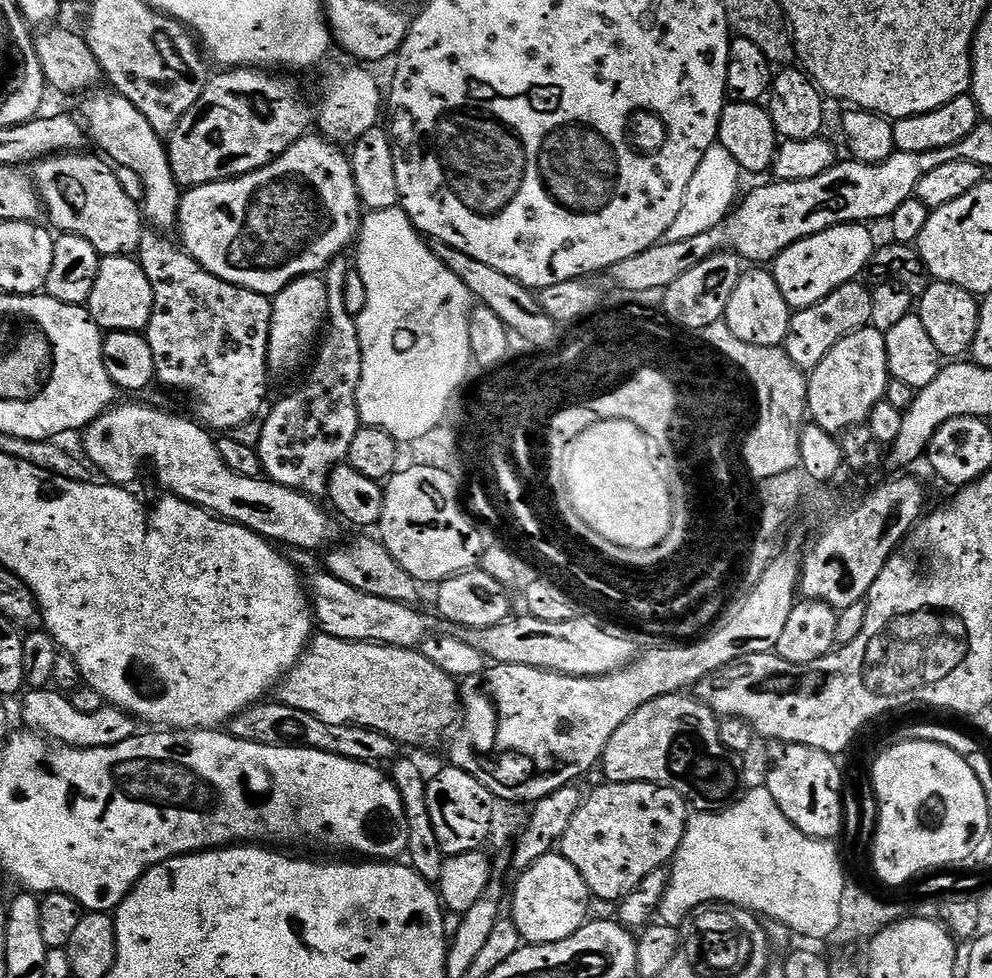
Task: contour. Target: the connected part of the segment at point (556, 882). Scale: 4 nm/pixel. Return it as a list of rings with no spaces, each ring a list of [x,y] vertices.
[[[559,854],[546,855],[534,861],[516,877],[516,889],[511,889],[512,913],[510,919],[520,932],[525,945],[553,944],[570,938],[582,925],[588,923],[588,900],[590,893],[582,874],[566,857]]]

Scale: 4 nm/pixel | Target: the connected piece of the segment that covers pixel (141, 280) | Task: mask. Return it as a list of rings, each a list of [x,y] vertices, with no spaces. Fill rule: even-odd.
[[[128,254],[105,256],[101,259],[94,290],[90,290],[90,298],[86,305],[89,316],[94,318],[101,330],[143,333],[152,317],[153,306],[152,287],[140,268],[139,259]]]

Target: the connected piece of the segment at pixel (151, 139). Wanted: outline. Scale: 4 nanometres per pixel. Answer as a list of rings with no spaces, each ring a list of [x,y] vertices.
[[[115,90],[100,91],[91,93],[92,104],[88,104],[87,131],[91,139],[92,136],[96,139],[97,146],[101,148],[99,151],[113,165],[134,170],[134,174],[142,178],[144,187],[142,215],[153,229],[168,234],[171,228],[173,231],[177,227],[180,218],[182,188],[176,183],[172,173],[165,141],[154,130],[154,126],[146,122],[142,110],[138,110],[134,102],[130,102]]]

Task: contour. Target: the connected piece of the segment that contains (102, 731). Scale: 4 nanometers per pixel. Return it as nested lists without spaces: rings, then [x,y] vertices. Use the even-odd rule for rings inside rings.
[[[32,690],[24,700],[24,720],[29,729],[49,741],[69,748],[113,748],[118,742],[126,742],[137,735],[137,721],[127,712],[115,706],[106,706],[94,714],[82,714],[76,710],[67,695],[53,690]]]

